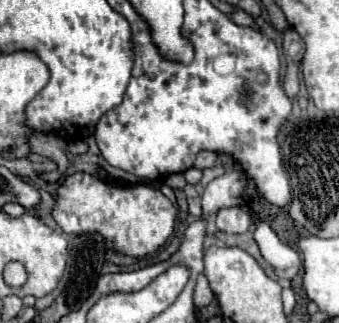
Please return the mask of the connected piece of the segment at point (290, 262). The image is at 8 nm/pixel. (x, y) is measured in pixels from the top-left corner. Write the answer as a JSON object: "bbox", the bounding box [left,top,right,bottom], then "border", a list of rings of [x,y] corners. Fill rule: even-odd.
{"bbox":[254,222,302,280],"border":[[[260,222],[256,226],[254,240],[258,242],[264,260],[274,268],[278,278],[292,280],[298,274],[300,264],[302,264],[300,254],[294,248],[290,248],[288,244],[284,244],[266,222]]]}

